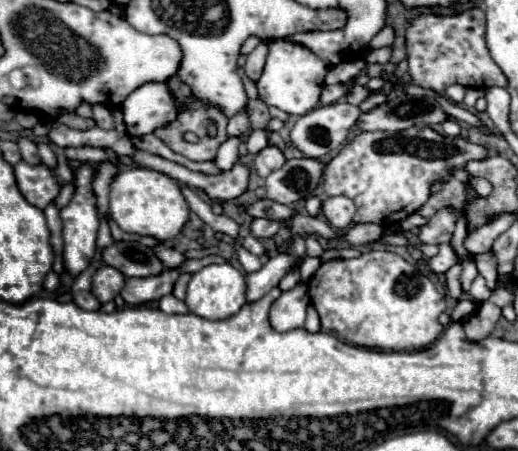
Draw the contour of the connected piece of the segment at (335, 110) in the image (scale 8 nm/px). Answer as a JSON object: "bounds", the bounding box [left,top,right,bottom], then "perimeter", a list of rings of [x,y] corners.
{"bounds":[290,102,360,158],"perimeter":[[[346,102],[318,106],[318,108],[310,110],[308,114],[304,114],[302,118],[298,118],[298,122],[294,124],[294,128],[290,132],[290,140],[308,158],[322,158],[326,154],[336,154],[342,148],[342,144],[346,142],[348,132],[358,122],[358,118],[360,118],[358,108],[350,106]]]}

